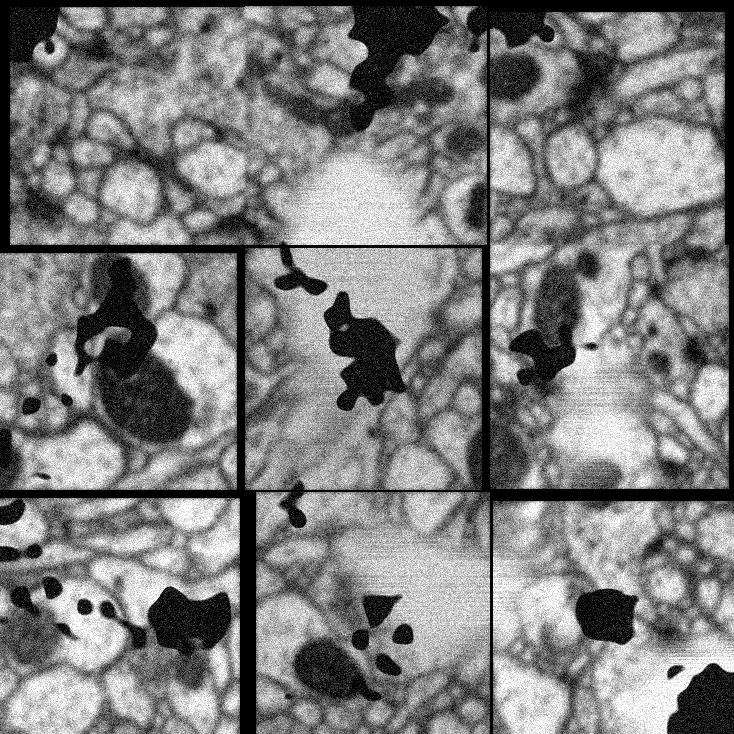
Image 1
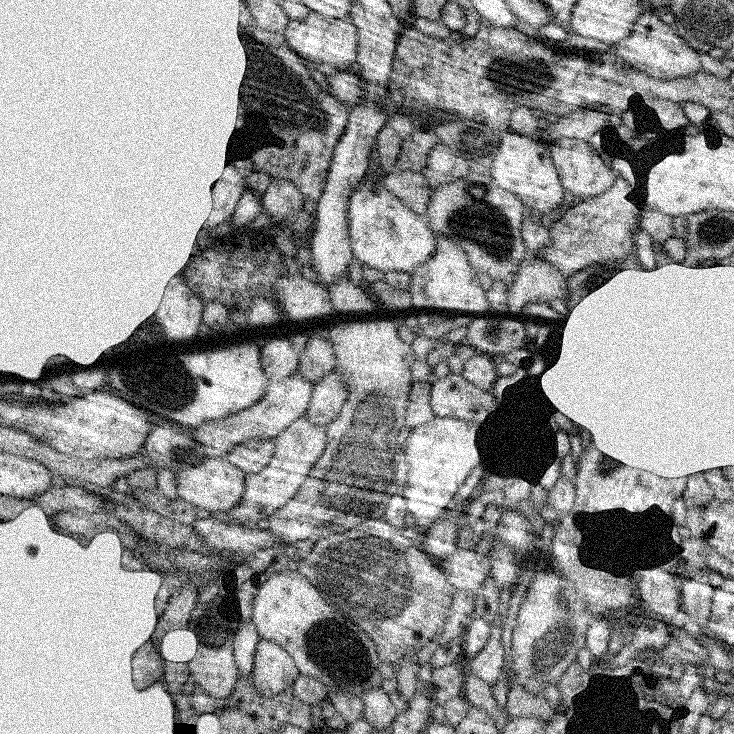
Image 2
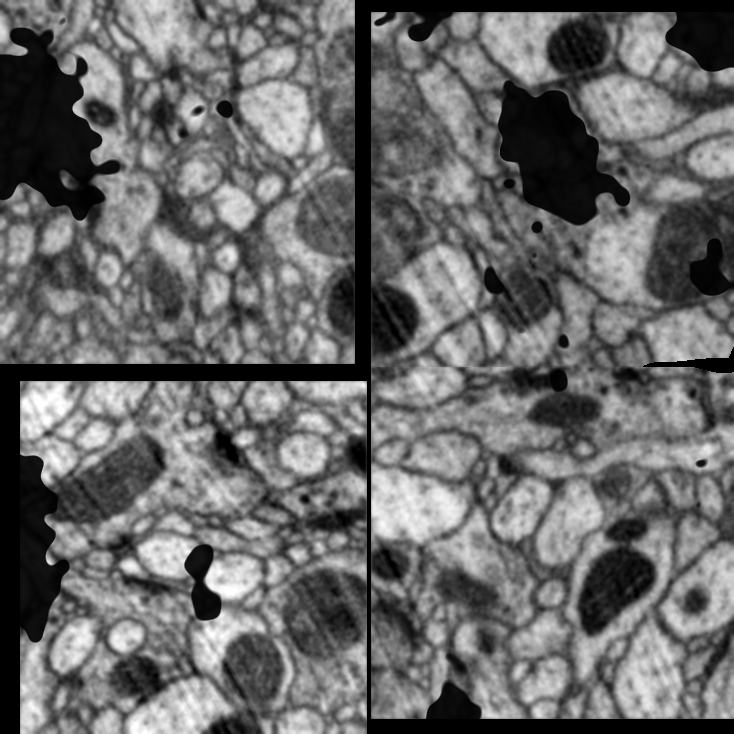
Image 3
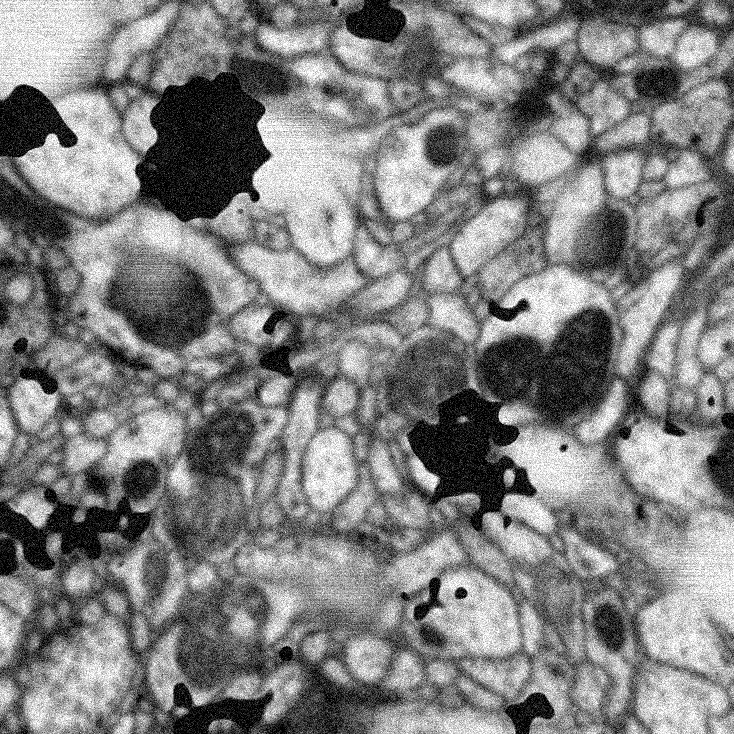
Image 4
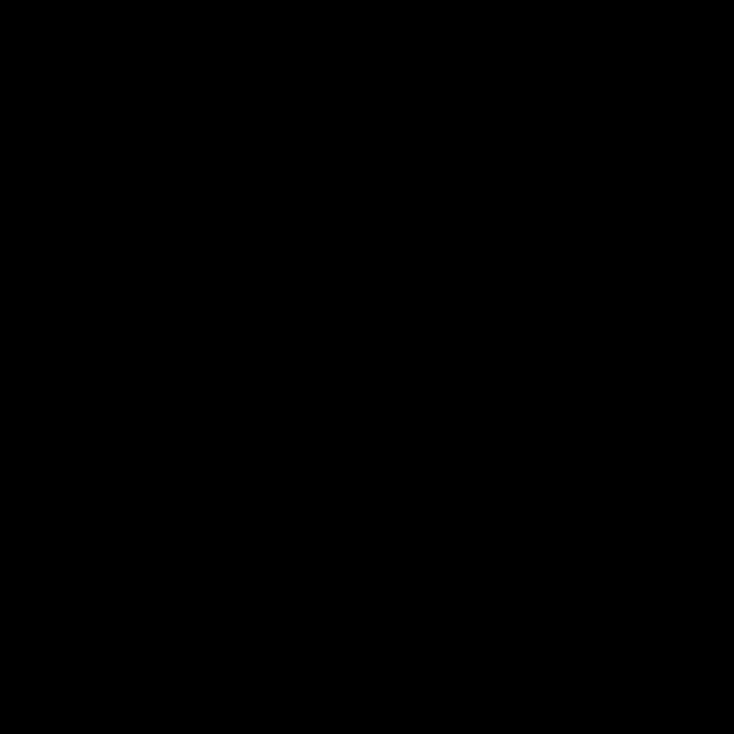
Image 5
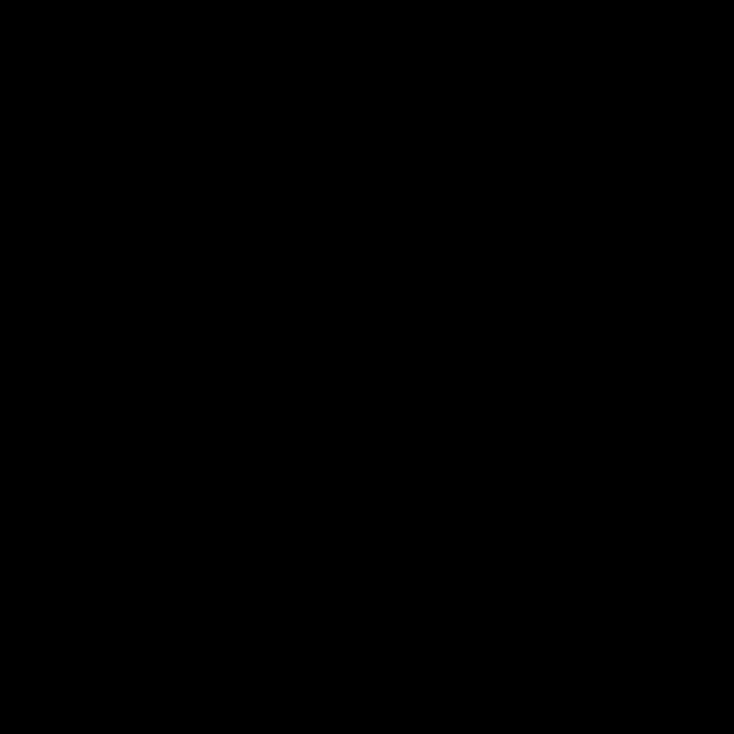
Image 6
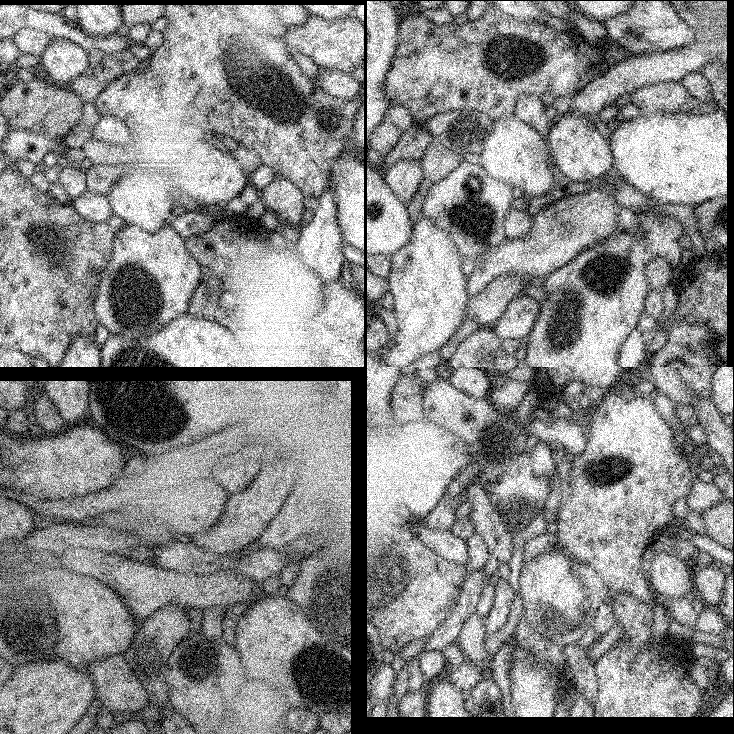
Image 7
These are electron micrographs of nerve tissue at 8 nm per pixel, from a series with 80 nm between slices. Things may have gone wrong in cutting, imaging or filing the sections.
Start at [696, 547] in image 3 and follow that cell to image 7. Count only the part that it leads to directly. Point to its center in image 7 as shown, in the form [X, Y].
[404, 178]

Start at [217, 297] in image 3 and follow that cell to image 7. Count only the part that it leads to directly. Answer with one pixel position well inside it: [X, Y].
[503, 595]

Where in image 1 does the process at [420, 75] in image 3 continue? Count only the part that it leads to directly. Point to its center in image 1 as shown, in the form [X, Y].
[263, 512]

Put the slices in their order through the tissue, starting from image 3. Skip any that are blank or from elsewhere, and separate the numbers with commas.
3, 2, 7, 1, 4

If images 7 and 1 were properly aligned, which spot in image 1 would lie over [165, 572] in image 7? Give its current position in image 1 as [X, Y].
[170, 577]

